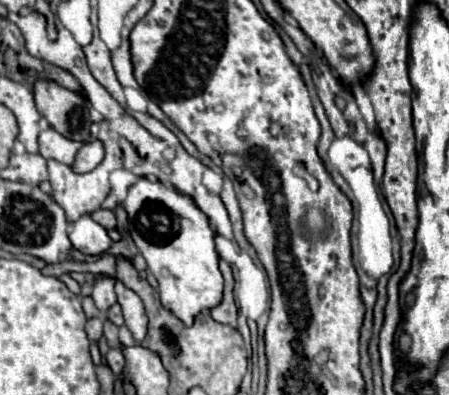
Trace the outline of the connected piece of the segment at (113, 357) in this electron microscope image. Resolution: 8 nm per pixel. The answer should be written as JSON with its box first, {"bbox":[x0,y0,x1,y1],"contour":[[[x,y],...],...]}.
{"bbox":[106,348,124,376],"contour":[[[110,348],[108,354],[106,354],[106,364],[110,366],[110,370],[112,370],[116,376],[120,376],[120,372],[122,372],[122,368],[124,368],[124,356],[122,356],[122,352],[116,350],[116,348]]]}

